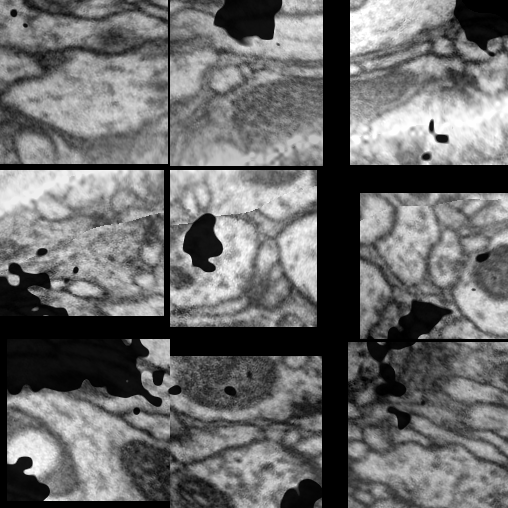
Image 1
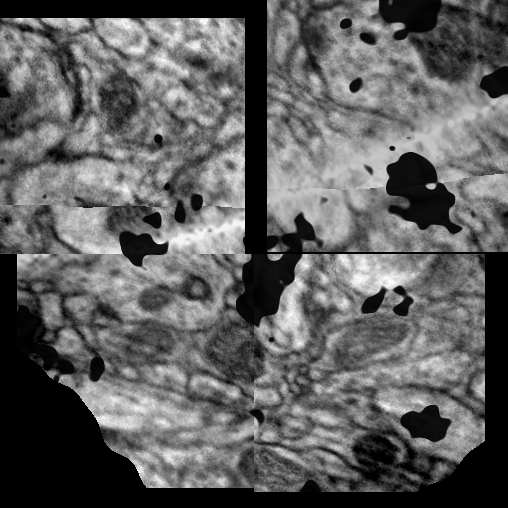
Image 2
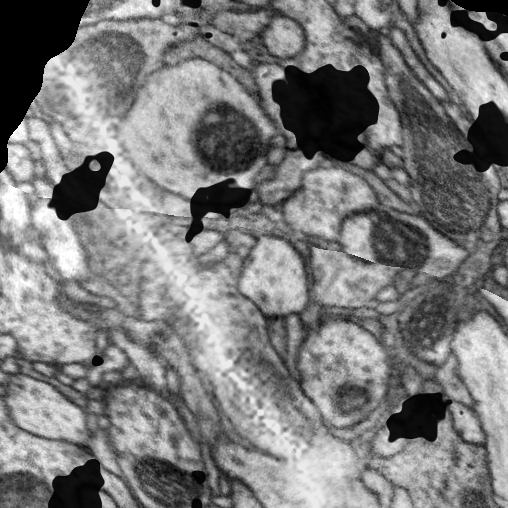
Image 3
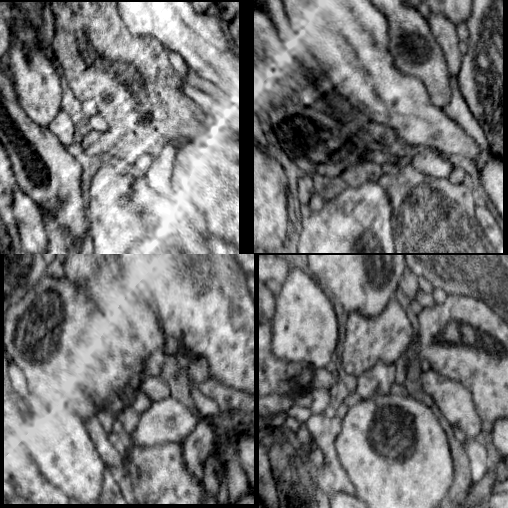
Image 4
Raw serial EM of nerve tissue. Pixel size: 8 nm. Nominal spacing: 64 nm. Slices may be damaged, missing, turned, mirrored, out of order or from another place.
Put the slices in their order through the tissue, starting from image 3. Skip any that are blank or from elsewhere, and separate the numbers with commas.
3, 1, 4, 2

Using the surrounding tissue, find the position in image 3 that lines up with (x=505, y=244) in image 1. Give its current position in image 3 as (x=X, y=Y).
(x=262, y=129)

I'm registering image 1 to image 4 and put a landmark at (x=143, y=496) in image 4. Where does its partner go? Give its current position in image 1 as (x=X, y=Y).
(x=441, y=497)

